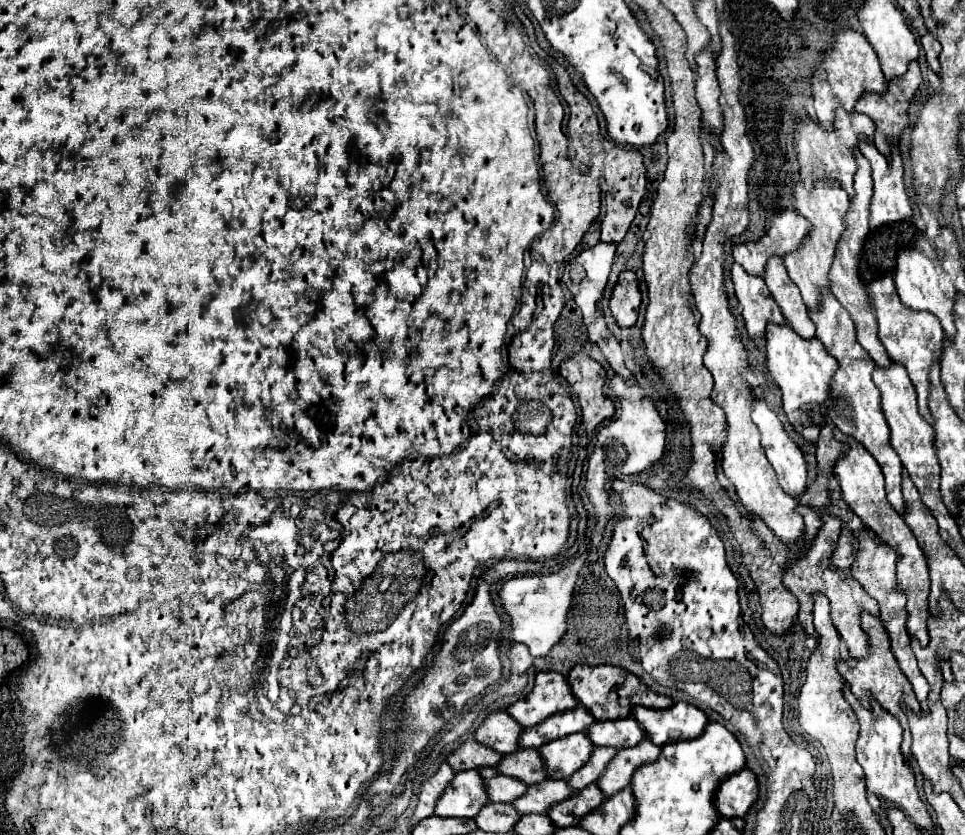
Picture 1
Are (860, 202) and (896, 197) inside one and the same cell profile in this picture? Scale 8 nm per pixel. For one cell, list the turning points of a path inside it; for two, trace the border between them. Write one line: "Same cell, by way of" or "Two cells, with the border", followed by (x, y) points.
Two cells, with the border (857, 148), (859, 149), (859, 152), (864, 157), (866, 157), (866, 159), (870, 162), (872, 168), (873, 197), (872, 203), (870, 205), (871, 230)

